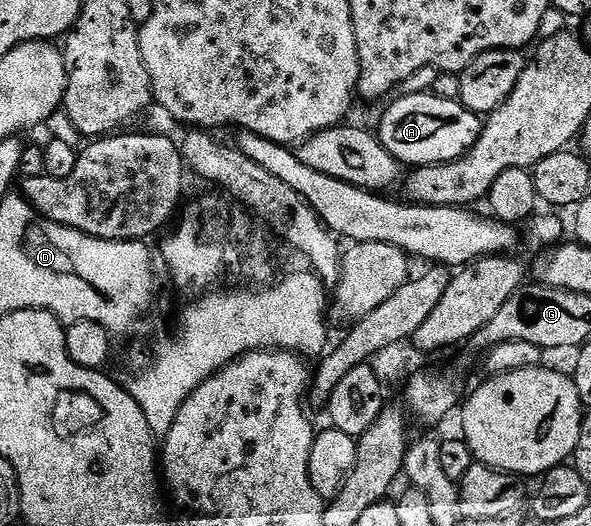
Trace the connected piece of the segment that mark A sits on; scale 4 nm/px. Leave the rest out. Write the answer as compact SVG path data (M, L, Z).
M427 91L401 94L382 114L381 125L375 132L381 144L402 166L426 168L429 164L458 160L475 146L482 127L482 117L463 107L460 100L439 98Z

